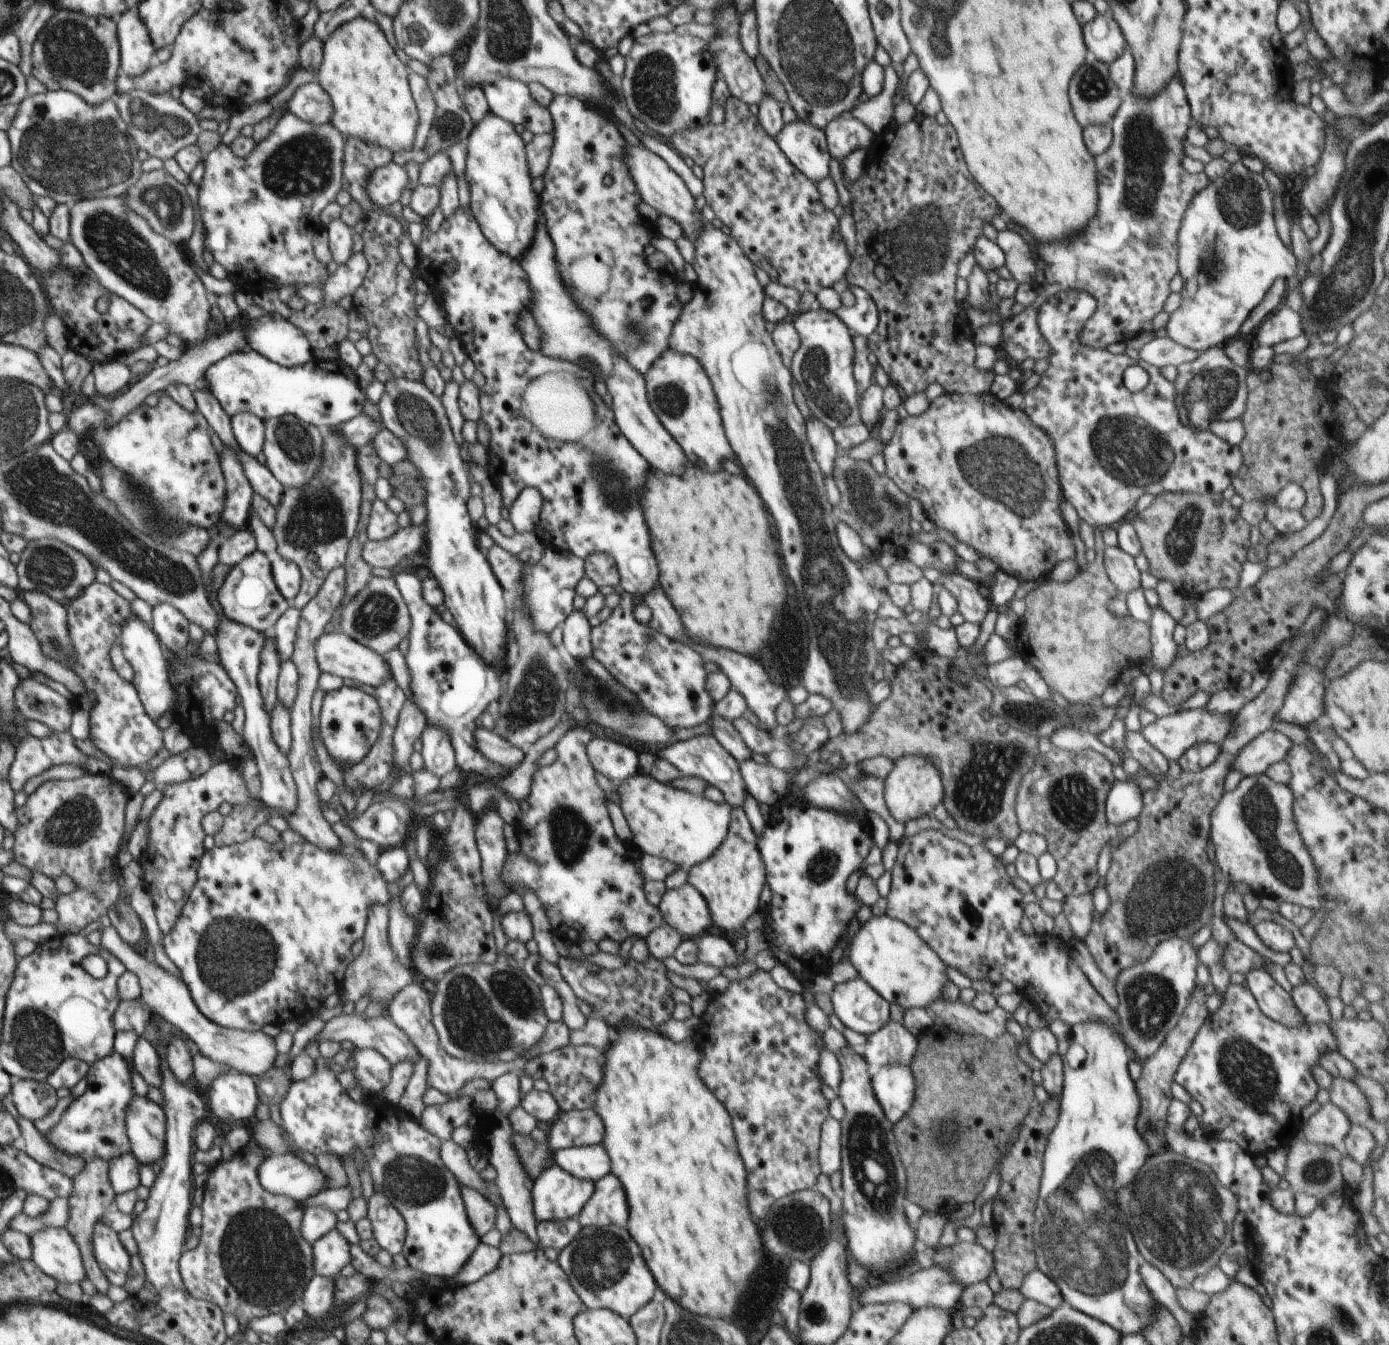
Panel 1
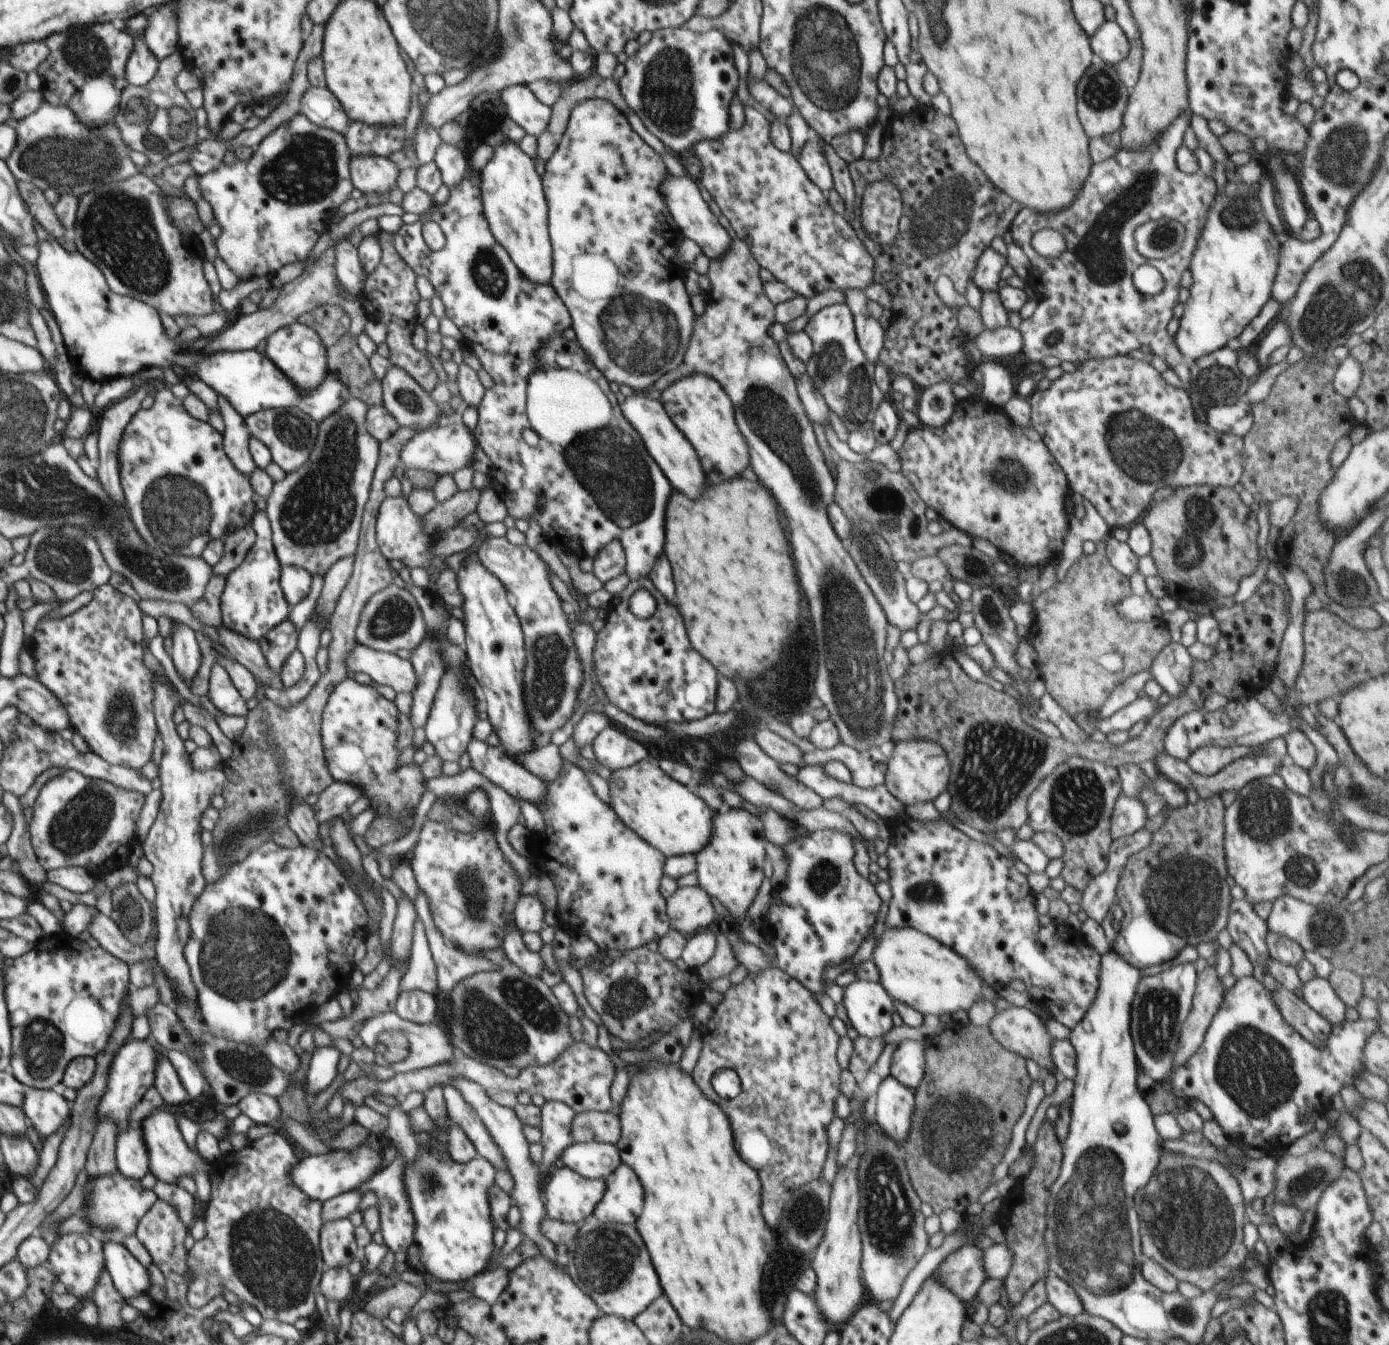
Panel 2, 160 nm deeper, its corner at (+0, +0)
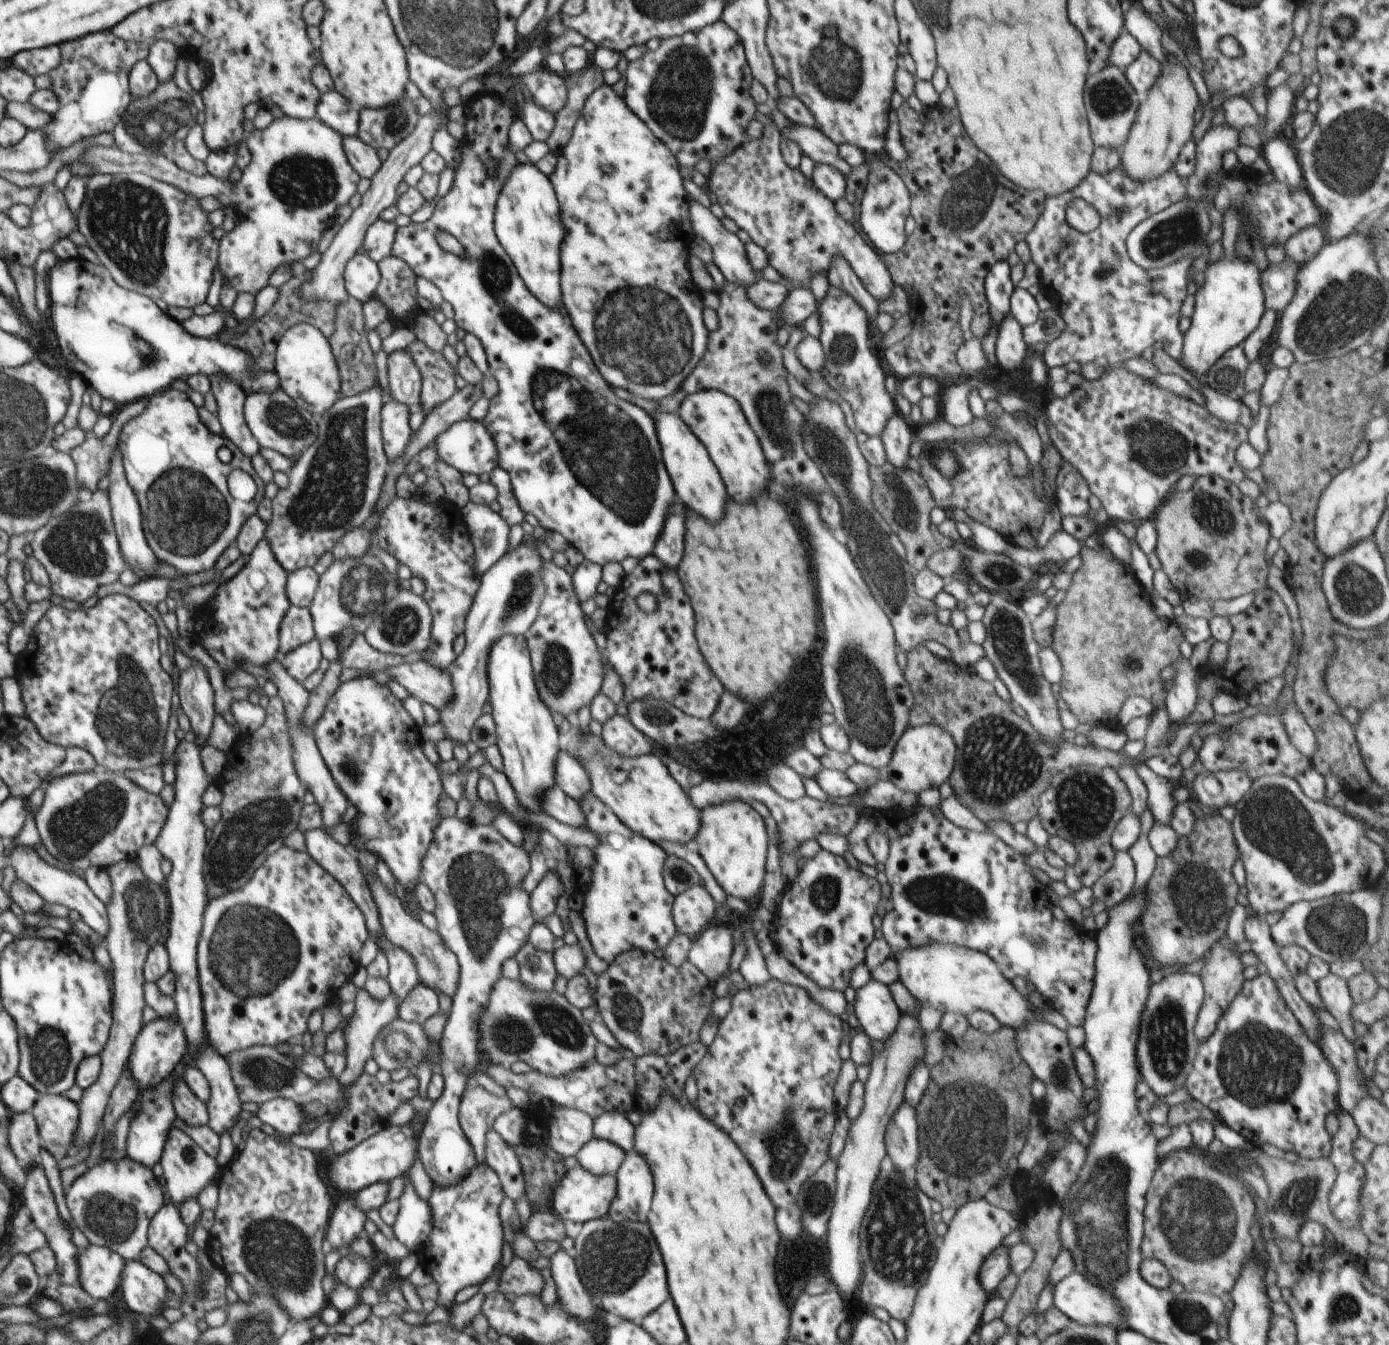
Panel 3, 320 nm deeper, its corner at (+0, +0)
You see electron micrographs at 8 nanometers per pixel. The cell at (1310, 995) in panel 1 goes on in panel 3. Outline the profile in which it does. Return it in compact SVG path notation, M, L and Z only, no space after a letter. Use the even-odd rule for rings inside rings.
M1331 973L1316 981L1316 988L1324 1002L1324 1009L1338 1022L1343 1036L1348 1041L1355 1040L1356 1034L1353 1030L1351 1014L1353 1000L1350 998L1347 981Z

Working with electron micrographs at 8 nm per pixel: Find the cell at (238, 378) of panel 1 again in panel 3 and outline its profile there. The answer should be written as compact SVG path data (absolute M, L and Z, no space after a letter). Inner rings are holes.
M79 257L68 260L57 258L55 265L48 270L47 278L50 320L62 358L68 362L70 369L90 372L80 374L80 378L87 383L89 389L95 390L102 398L114 400L119 406L146 401L150 394L170 388L174 380L187 375L204 374L209 379L212 376L226 376L242 388L245 396L256 392L274 392L281 388L278 374L274 370L258 370L250 354L232 344L220 342L218 338L202 338L188 334L176 320L164 314L148 296L142 296L116 284L111 273L102 264L93 264ZM124 330L136 336L136 356L132 356L132 360L128 360L128 352L124 352Z

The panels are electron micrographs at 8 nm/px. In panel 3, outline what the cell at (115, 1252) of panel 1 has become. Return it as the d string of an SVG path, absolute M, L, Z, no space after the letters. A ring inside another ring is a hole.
M126 1259L117 1298L127 1311L145 1316L160 1316L168 1290L162 1275L141 1264L138 1260Z

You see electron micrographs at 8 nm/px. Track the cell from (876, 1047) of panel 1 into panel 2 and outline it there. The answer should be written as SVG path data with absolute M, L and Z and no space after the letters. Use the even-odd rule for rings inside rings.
M904 1039L892 1057L890 1075L915 1090L925 1075L925 1048L921 1042Z

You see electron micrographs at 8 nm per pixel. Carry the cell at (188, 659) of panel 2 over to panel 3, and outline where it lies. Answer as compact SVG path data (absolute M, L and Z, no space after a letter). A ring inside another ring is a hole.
M197 659L180 672L178 694L180 694L180 710L188 716L191 730L194 730L198 736L195 744L202 748L212 732L216 712L214 712L214 693L208 674Z

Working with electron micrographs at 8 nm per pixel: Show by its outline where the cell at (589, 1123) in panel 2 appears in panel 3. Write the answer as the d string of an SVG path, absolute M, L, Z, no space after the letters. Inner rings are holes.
M604 1112L594 1119L594 1137L616 1144L630 1154L634 1146L634 1126L624 1113Z

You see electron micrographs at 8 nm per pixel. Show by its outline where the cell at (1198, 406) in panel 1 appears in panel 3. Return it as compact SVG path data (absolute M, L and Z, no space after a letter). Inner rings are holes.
M1239 345L1224 352L1206 372L1205 382L1218 394L1228 395L1232 399L1241 399L1245 391L1244 374L1247 370L1247 358Z

